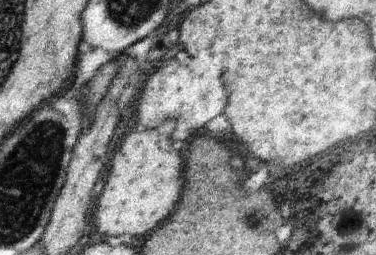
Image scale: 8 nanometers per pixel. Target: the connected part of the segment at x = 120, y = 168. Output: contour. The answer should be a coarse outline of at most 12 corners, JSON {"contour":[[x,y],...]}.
{"contour":[[176,122],[136,127],[95,199],[106,236],[147,236],[181,196]]}

